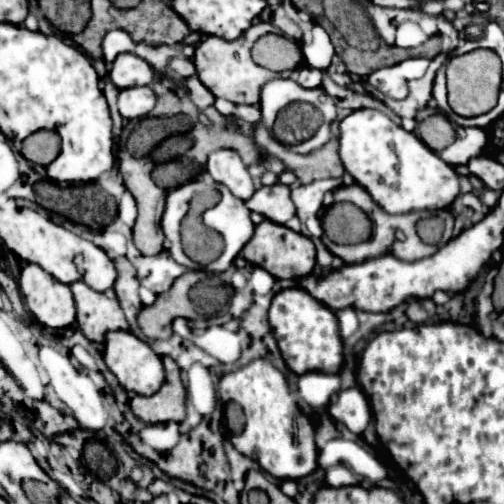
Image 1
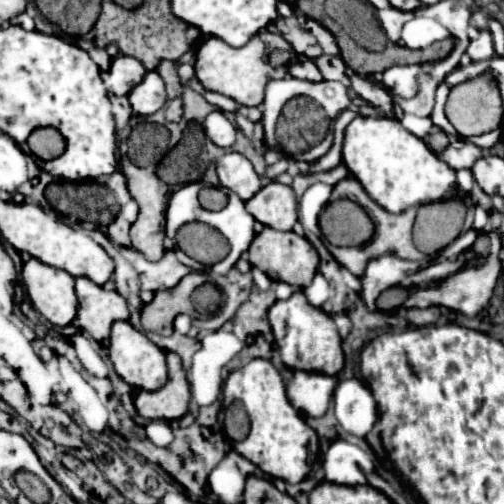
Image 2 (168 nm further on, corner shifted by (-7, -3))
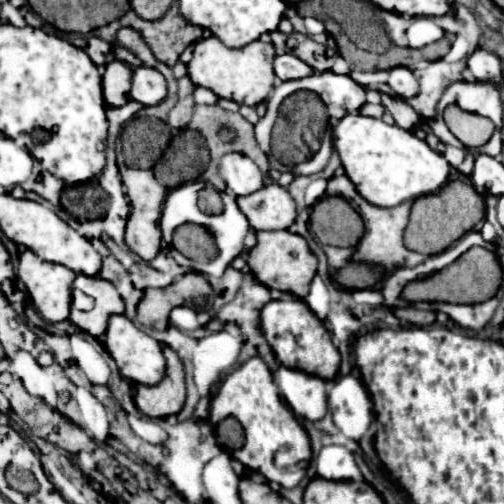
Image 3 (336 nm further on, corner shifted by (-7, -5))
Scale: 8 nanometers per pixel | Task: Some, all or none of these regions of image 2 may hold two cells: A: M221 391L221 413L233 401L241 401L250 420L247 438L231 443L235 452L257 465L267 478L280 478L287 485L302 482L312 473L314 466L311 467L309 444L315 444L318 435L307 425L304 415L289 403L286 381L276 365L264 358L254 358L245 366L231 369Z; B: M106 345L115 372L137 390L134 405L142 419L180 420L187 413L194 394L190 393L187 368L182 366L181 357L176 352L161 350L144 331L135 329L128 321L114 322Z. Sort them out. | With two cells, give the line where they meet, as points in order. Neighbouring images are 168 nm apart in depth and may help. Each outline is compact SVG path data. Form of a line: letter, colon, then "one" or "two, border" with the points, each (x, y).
A: one
B: two, border (166, 351), (166, 382), (157, 389), (147, 390), (140, 388), (137, 390)

